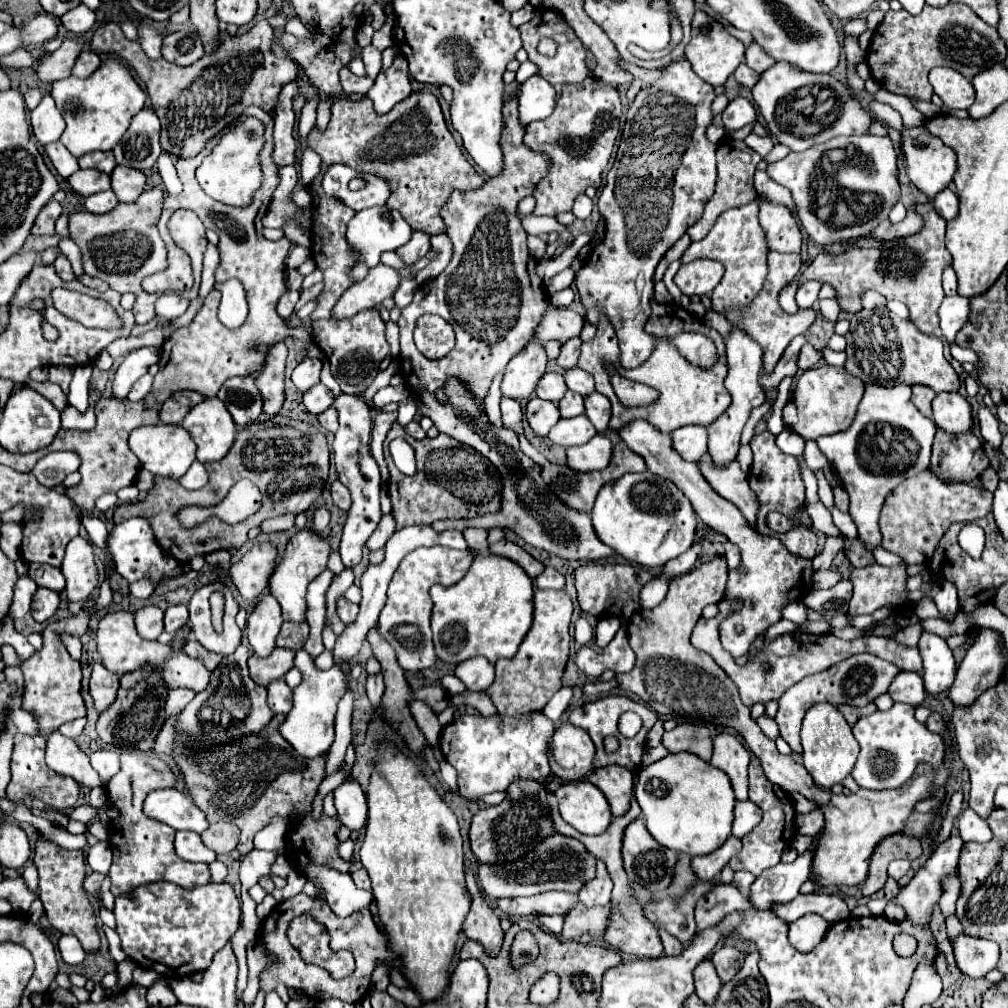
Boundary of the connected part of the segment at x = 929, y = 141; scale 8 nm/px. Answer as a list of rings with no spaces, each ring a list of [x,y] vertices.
[[[924,126],[902,130],[902,152],[904,152],[906,174],[910,182],[918,190],[922,190],[928,198],[934,198],[940,190],[944,190],[950,184],[956,172],[956,154],[938,136],[930,134]]]

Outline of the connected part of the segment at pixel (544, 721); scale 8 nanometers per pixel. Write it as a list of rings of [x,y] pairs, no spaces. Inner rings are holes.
[[[542,710],[518,716],[462,714],[446,724],[440,734],[440,750],[444,760],[458,772],[458,794],[476,800],[478,796],[506,790],[510,782],[520,778],[544,780],[550,774],[548,740],[554,728],[556,724]]]

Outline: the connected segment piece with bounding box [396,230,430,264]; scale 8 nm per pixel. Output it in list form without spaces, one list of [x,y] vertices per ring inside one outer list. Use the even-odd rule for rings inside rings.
[[[416,230],[416,232],[412,232],[410,242],[404,244],[396,254],[398,254],[406,264],[414,264],[414,262],[418,262],[428,250],[430,250],[430,236]]]

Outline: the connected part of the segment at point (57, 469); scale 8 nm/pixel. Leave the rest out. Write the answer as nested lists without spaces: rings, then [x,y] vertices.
[[[58,451],[46,454],[44,458],[40,458],[32,470],[32,474],[38,478],[38,482],[42,486],[54,488],[58,484],[62,484],[62,480],[70,474],[78,470],[78,454],[72,451]]]

